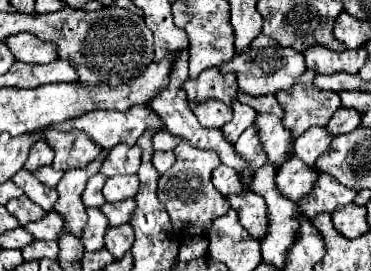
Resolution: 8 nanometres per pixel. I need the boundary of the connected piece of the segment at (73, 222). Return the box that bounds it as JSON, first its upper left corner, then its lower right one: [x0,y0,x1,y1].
[55,150,107,238]

